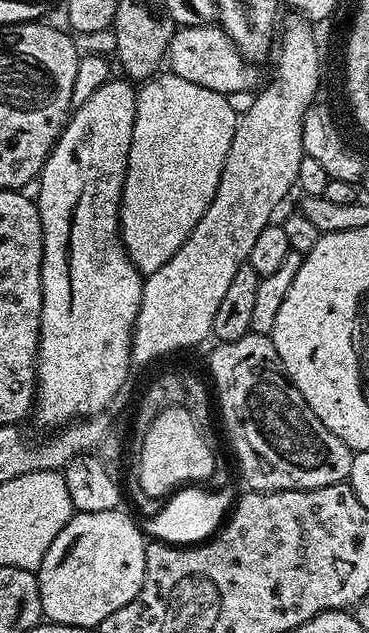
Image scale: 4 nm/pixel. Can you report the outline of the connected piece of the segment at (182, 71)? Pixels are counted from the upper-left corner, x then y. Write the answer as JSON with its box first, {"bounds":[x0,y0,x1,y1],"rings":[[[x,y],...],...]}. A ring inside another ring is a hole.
{"bounds":[166,23,260,95],"rings":[[[215,23],[176,28],[171,46],[167,49],[166,60],[170,72],[176,73],[181,79],[189,79],[189,83],[197,83],[197,87],[209,87],[209,91],[236,95],[246,89],[254,90],[260,84],[259,73],[255,70],[258,68],[239,54],[237,47]]]}

